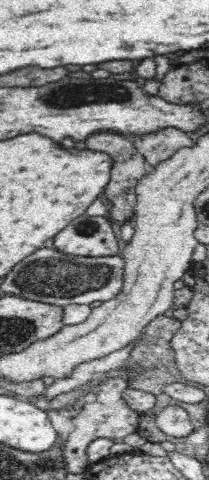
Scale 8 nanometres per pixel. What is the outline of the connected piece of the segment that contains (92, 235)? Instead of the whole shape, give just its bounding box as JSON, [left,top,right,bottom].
[53,217,119,257]

